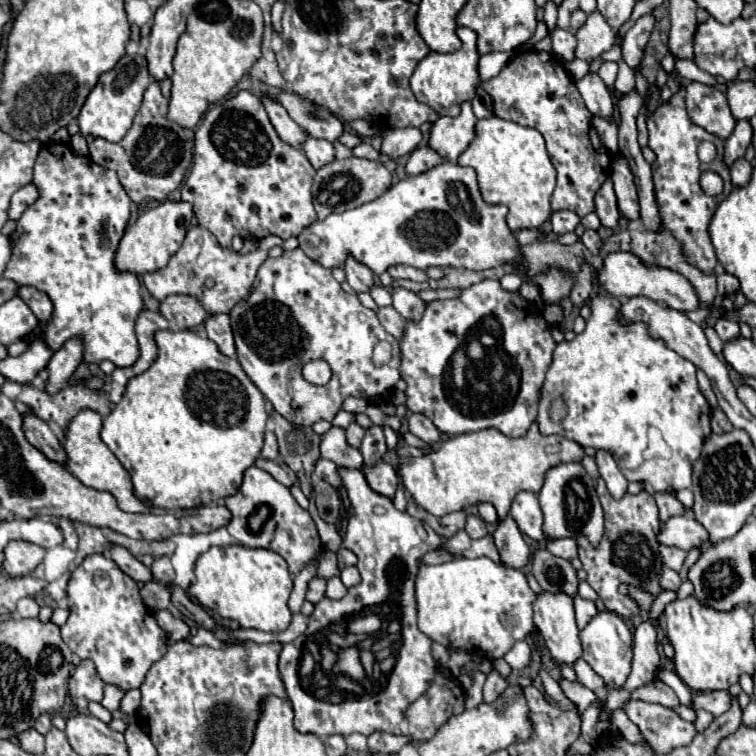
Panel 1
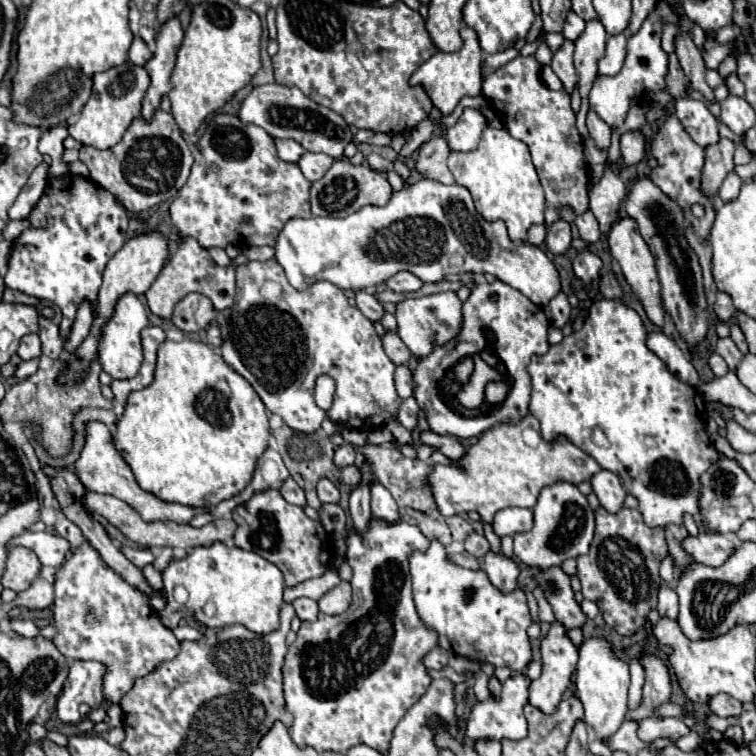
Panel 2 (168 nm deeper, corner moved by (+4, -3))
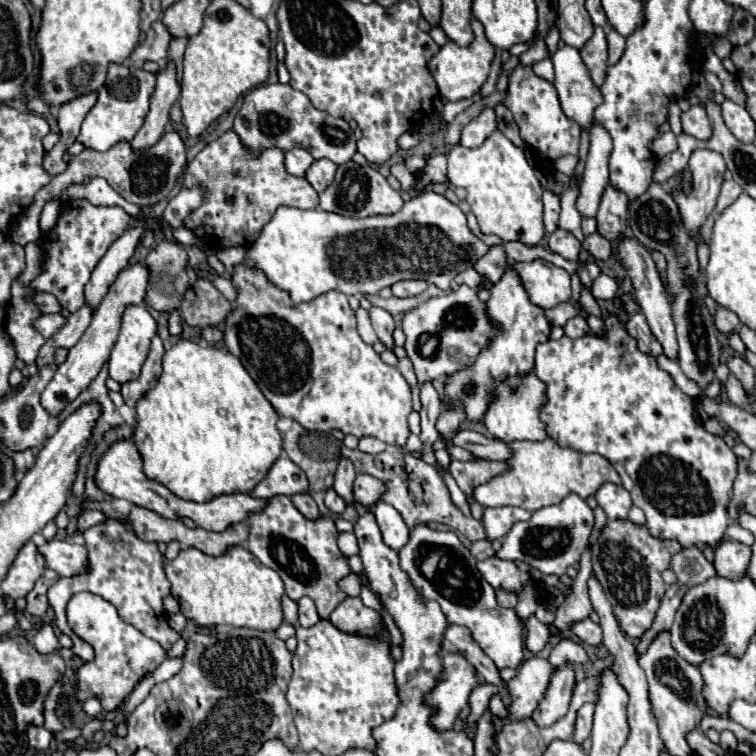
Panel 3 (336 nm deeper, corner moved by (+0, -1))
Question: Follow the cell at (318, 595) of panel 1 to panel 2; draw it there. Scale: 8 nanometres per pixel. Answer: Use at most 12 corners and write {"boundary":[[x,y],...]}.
{"boundary":[[314,599],[292,603],[300,621],[316,621],[318,603]]}

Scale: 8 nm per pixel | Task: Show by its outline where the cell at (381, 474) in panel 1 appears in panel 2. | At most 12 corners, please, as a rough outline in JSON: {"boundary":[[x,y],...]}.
{"boundary":[[372,485],[374,517],[396,523],[398,505],[390,491]]}

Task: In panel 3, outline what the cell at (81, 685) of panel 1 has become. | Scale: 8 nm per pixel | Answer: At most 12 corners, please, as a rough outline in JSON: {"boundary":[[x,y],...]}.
{"boundary":[[78,593],[72,631],[96,651],[74,699],[114,711],[166,659],[100,595]]}

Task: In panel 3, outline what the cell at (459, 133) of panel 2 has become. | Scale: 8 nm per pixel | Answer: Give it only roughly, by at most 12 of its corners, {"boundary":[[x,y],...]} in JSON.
{"boundary":[[486,107],[462,131],[460,145],[478,147],[496,129],[496,113]]}

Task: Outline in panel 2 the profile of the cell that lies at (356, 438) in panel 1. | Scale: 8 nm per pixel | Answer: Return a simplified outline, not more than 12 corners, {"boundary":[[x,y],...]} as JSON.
{"boundary":[[350,443],[338,447],[334,465],[338,469],[354,463],[354,447]]}

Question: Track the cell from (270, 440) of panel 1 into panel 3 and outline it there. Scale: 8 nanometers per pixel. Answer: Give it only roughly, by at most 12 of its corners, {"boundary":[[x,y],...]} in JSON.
{"boundary":[[282,453],[252,489],[256,499],[308,491],[304,471]]}

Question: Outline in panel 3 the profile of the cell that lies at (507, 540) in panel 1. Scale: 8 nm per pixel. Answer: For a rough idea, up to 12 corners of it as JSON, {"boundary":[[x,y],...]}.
{"boundary":[[496,589],[500,607],[516,607],[518,595],[514,591]]}

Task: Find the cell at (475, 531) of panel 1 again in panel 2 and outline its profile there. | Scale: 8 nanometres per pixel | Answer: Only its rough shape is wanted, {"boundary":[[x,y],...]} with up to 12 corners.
{"boundary":[[472,533],[464,541],[466,551],[484,557],[490,543],[482,533]]}

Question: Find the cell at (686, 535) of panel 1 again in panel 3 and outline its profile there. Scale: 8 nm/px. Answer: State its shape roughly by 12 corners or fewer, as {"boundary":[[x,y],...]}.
{"boundary":[[732,539],[714,547],[716,573],[738,579],[746,573],[752,549]]}

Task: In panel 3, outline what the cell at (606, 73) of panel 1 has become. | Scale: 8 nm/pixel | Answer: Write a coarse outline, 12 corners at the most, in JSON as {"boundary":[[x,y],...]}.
{"boundary":[[608,31],[608,65],[616,65],[626,49],[626,39]]}

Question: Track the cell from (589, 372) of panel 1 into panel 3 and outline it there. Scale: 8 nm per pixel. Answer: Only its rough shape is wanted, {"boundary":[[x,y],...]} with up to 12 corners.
{"boundary":[[618,315],[536,347],[540,419],[650,533],[722,541],[738,457]]}

